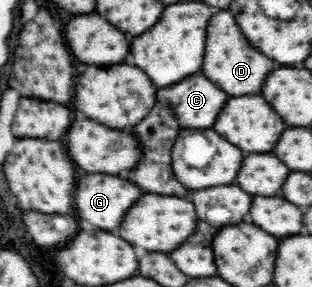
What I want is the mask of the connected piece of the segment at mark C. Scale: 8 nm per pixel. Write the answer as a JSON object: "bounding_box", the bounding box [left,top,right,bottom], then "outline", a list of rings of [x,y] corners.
{"bounding_box":[157,74,227,128],"outline":[[[201,74],[189,76],[167,90],[157,90],[157,100],[171,108],[181,128],[211,128],[227,98]]]}

